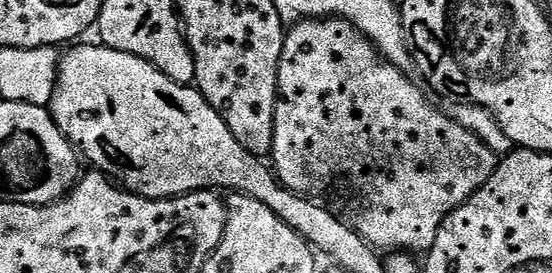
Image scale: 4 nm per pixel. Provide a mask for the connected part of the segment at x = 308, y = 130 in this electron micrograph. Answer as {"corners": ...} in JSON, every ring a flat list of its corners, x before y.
{"corners":[[336,17,303,19,286,30,283,57,279,61,277,78,277,109,271,166,277,178,290,191,298,193,308,192,309,174,312,171,318,171,325,179,338,179,339,182,346,183,361,198,361,203,365,206,357,215,355,229,381,253,418,253,417,251,428,253,435,245,437,231,443,225,445,218,456,207,465,204,493,176,499,162,497,152,492,151,474,131,468,131,463,125,459,125,452,114,444,115,405,74,402,68,389,62,360,29,348,23,346,19]]}

